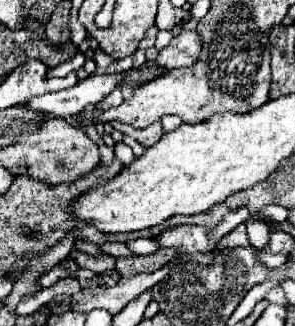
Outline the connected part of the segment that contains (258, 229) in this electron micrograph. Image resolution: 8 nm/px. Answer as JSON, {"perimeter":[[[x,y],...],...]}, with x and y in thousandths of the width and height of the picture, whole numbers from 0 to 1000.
{"perimeter":[[[844,672],[837,684],[837,721],[844,721],[844,745],[864,752],[871,764],[892,764],[912,739],[912,690],[885,672]]]}

